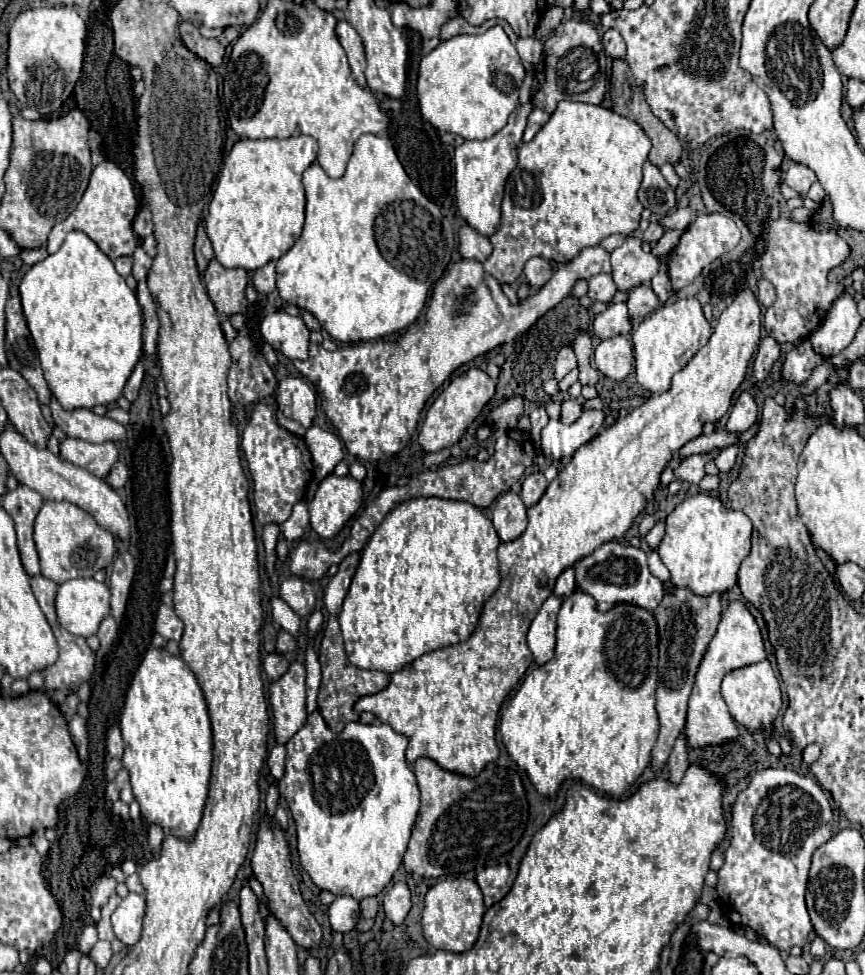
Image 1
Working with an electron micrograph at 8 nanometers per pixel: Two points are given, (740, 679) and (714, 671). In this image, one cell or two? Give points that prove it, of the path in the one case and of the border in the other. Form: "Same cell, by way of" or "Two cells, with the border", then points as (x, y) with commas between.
Two cells, with the border (726, 704), (721, 692), (724, 675), (730, 673), (730, 671), (741, 669), (746, 667), (746, 665), (752, 665), (752, 663), (760, 663), (761, 661)

